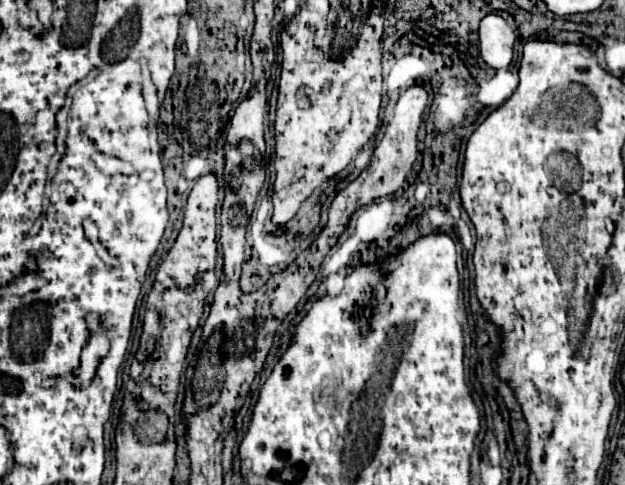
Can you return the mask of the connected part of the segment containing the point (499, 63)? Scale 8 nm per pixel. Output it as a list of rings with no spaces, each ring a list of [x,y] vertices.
[[[486,15],[480,21],[480,55],[494,69],[506,69],[512,61],[516,35],[500,15]]]

